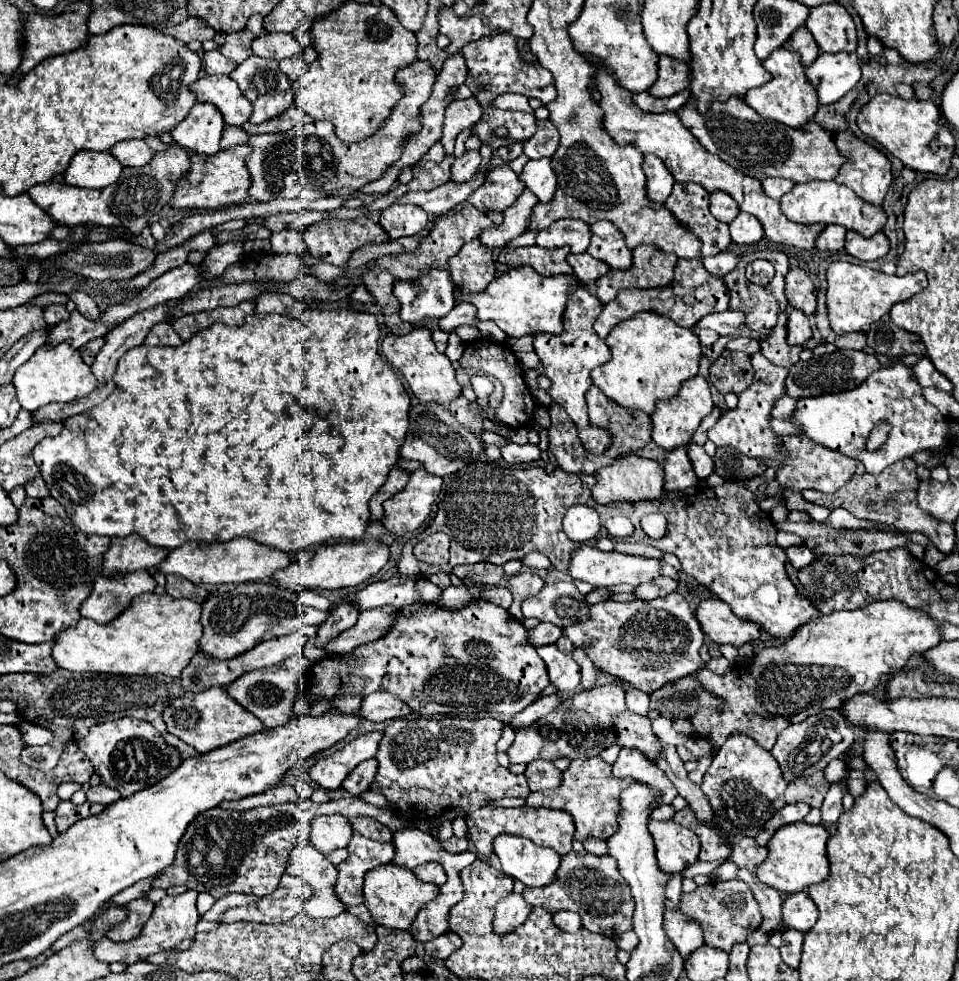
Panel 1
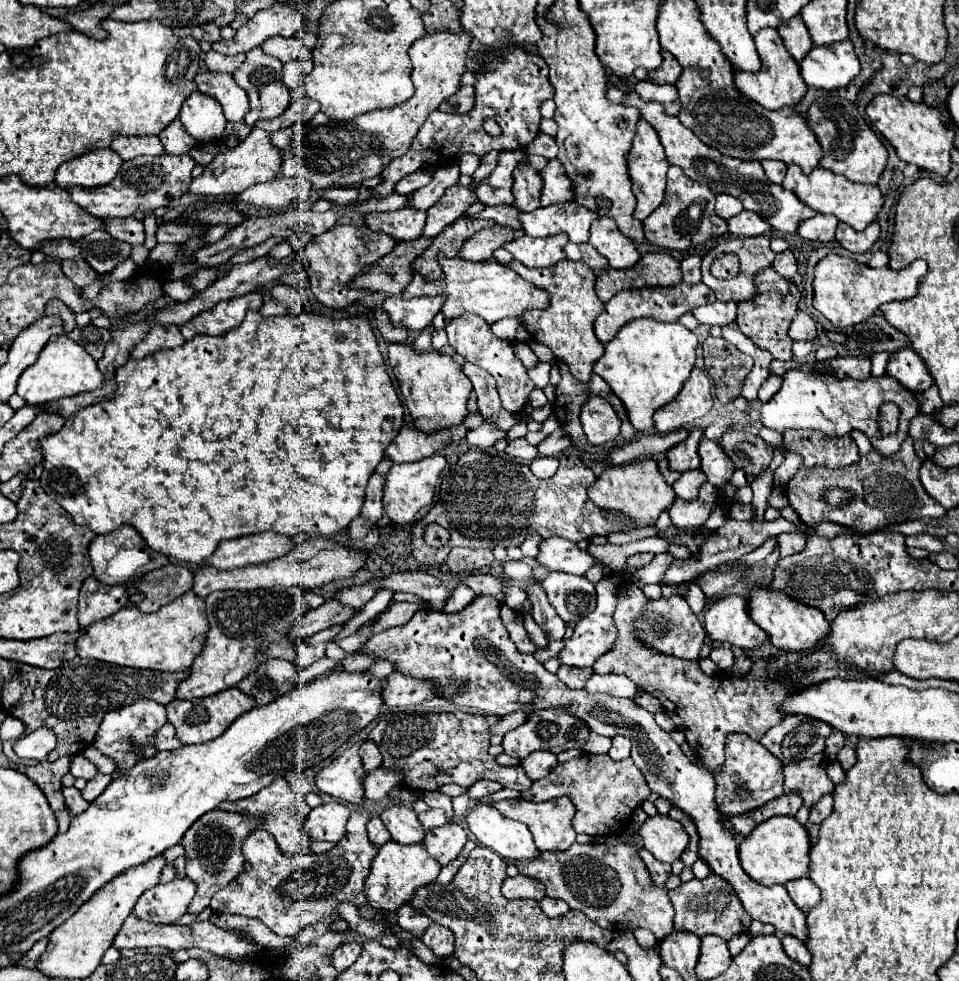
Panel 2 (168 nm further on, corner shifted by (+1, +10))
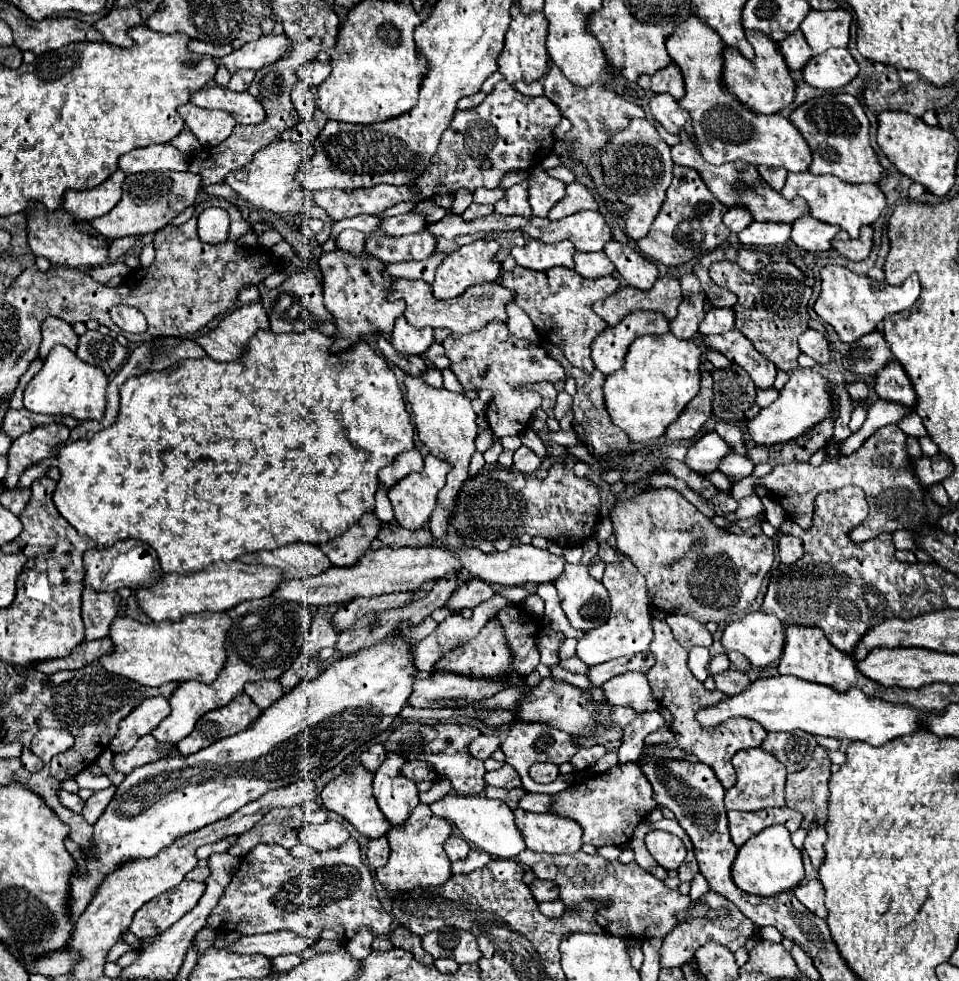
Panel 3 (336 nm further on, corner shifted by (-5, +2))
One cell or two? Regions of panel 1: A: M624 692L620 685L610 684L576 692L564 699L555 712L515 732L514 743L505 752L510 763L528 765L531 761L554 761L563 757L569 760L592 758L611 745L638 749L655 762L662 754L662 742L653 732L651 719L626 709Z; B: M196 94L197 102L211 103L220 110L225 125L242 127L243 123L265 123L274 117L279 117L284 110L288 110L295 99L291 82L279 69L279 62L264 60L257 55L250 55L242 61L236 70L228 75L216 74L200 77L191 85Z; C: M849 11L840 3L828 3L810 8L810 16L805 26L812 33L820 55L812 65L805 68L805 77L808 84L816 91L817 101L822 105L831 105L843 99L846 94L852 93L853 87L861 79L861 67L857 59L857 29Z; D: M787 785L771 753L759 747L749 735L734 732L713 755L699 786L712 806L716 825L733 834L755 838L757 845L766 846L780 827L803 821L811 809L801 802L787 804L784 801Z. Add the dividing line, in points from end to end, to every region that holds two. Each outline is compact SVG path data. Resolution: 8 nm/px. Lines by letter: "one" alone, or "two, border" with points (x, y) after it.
A: two, border (627, 710), (618, 714), (613, 719), (612, 731), (616, 738), (615, 744)
B: two, border (228, 76), (235, 82), (243, 96), (251, 104), (250, 120)
C: two, border (820, 52), (837, 52), (854, 52)
D: two, border (786, 804), (765, 822), (755, 837)

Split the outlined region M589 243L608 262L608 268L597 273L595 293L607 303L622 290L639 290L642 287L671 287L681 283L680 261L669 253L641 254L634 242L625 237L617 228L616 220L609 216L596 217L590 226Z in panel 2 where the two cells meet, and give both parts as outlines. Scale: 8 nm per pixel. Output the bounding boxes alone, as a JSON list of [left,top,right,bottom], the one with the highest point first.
[[589,216,640,270],[595,253,681,303]]

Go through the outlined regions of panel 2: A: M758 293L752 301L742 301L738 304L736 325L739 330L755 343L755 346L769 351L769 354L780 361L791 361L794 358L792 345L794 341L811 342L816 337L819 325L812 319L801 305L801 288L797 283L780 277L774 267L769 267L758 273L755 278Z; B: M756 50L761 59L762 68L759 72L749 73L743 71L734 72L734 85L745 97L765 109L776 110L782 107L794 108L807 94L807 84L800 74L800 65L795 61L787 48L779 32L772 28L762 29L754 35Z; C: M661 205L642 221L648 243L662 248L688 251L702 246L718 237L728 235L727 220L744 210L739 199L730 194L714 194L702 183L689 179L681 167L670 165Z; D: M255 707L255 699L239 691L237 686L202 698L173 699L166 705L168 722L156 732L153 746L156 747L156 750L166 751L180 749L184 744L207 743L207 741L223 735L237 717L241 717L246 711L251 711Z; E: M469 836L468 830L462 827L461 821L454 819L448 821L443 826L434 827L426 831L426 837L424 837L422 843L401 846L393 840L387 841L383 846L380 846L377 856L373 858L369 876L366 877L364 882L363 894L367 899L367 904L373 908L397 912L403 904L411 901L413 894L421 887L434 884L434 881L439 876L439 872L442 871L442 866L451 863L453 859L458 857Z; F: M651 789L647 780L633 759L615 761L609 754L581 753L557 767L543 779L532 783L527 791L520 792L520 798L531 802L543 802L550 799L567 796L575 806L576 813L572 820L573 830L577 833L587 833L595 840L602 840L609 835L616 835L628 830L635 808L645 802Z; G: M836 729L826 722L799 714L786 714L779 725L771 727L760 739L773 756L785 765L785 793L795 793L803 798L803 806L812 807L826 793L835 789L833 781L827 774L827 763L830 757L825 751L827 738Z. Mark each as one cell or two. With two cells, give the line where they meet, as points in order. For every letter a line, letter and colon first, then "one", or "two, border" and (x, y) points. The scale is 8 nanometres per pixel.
A: two, border (799, 307), (795, 311), (787, 332), (793, 342)
B: one
C: two, border (716, 194), (714, 210), (726, 220)
D: two, border (168, 722), (174, 729), (175, 735), (184, 743)
E: two, border (423, 842), (426, 852), (441, 866)
F: one
G: two, border (822, 752), (816, 752), (809, 757), (785, 765)

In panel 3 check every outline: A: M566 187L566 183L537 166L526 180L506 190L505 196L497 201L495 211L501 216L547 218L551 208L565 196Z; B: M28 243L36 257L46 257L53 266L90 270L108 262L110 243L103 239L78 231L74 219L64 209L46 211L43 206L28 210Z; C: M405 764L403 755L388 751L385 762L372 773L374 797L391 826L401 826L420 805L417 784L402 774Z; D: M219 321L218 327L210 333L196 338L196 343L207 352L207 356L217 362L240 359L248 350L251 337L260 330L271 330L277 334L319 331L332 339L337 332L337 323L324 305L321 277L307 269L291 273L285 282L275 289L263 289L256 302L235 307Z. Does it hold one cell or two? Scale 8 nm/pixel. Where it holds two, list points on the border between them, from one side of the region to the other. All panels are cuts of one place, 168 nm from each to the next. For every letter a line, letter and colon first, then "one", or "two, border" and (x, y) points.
A: two, border (527, 179), (528, 203), (533, 215)
B: one
C: one
D: two, border (259, 299), (268, 317), (270, 329)

